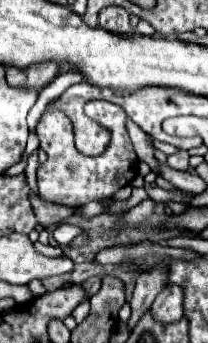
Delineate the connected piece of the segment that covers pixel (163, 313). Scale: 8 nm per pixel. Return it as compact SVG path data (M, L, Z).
M166 286L152 304L152 316L164 324L176 322L184 316L184 294L180 286Z

